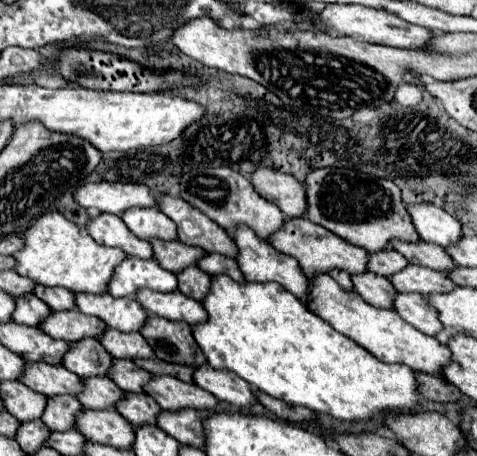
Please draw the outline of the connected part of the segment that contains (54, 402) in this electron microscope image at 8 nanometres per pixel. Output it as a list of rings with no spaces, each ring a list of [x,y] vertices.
[[[60,394],[60,396],[50,396],[46,402],[46,408],[42,412],[42,422],[50,428],[50,430],[70,430],[76,428],[74,416],[76,412],[82,410],[82,404],[68,394]]]

